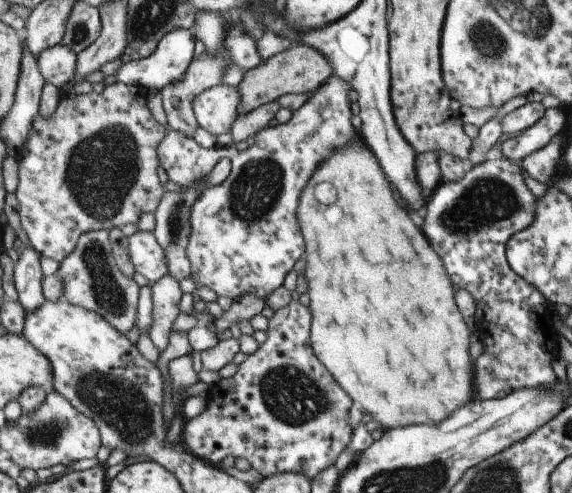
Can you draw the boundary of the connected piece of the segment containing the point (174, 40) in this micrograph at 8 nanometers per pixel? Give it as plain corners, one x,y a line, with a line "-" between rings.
173,29
168,33
159,43
158,48
153,55
142,60
129,61
122,63
120,67
114,72
116,81
123,82
127,85
143,85
150,89
163,89
171,81
181,79
187,68
192,64
193,55
195,55
195,35
192,29

